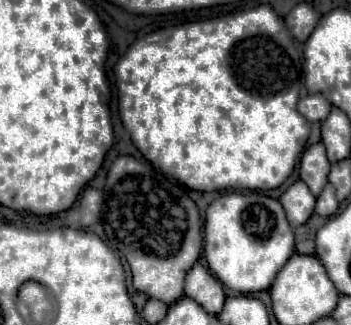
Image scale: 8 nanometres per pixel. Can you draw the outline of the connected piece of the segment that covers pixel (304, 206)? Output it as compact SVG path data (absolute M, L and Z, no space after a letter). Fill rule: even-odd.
M295 181L279 197L279 201L283 203L283 209L287 211L287 221L291 223L291 227L303 225L315 209L315 195L311 195L309 187L303 181Z

